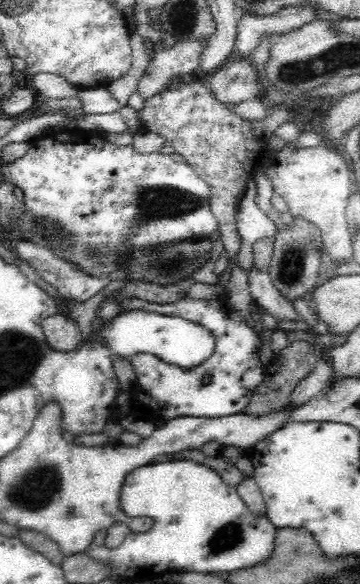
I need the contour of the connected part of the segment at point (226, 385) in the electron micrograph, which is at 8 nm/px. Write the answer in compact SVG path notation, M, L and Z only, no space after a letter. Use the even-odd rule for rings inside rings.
M138 298L125 299L121 310L144 310L165 315L174 315L190 320L204 327L215 338L214 354L211 354L200 366L186 369L162 361L154 353L134 353L130 355L130 364L136 372L136 390L126 397L129 401L129 413L140 416L146 422L168 422L177 416L195 416L222 418L242 413L249 406L254 390L264 380L264 366L260 364L260 340L256 330L250 328L246 318L236 310L230 310L224 298L220 300L178 300L174 304L152 304ZM204 374L210 374L210 383L202 383Z

